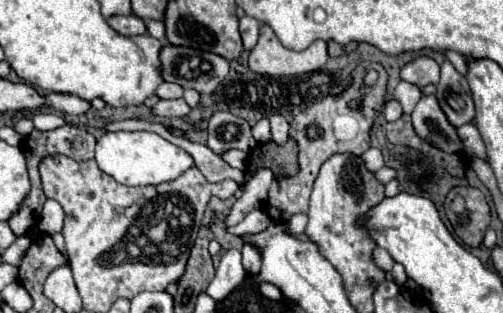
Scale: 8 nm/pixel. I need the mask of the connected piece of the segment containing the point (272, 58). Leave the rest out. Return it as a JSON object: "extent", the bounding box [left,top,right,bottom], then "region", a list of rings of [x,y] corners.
{"extent":[250,27,328,75],"region":[[[260,27],[260,39],[250,51],[250,69],[260,75],[304,75],[324,67],[328,61],[328,47],[324,41],[314,41],[308,49],[296,53],[286,49],[276,33],[268,27]]]}

